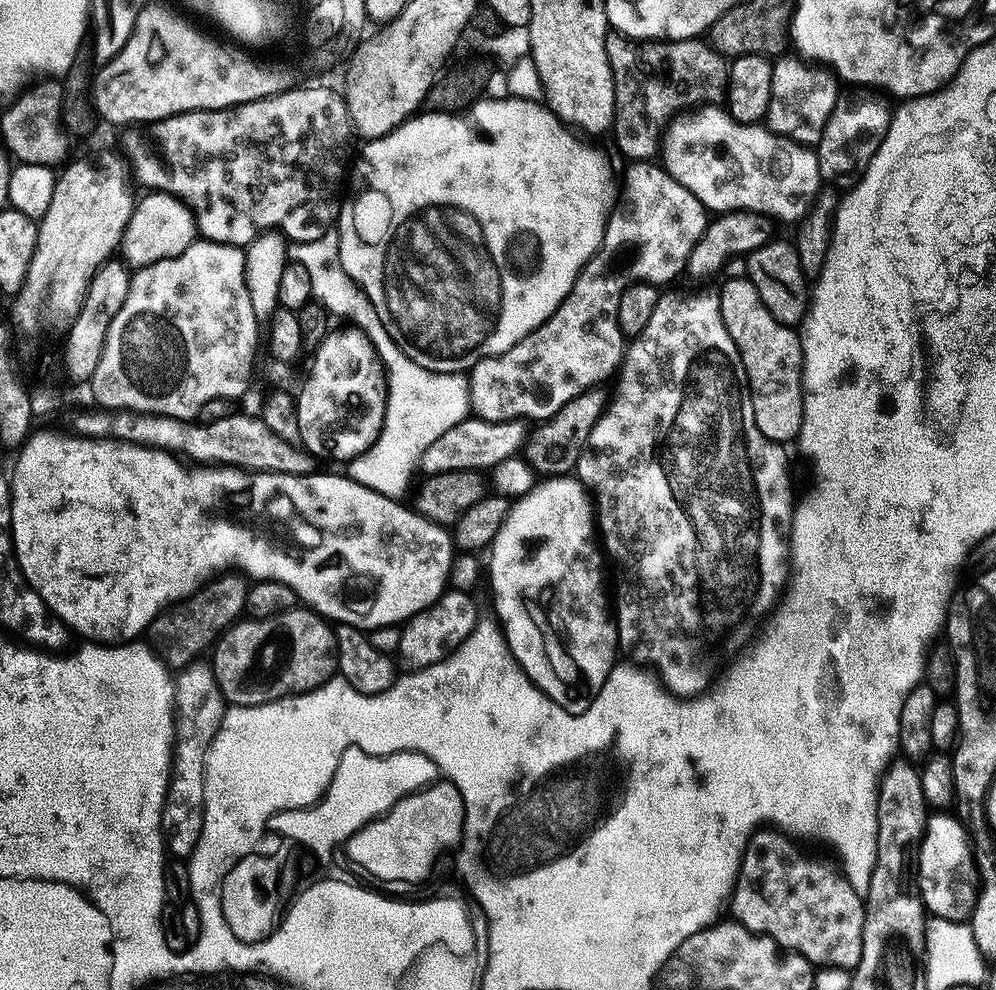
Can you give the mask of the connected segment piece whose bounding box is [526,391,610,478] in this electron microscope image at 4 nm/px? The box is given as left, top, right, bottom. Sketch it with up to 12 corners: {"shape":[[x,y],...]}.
{"shape":[[583,392],[543,421],[526,459],[544,478],[569,475],[609,404]]}

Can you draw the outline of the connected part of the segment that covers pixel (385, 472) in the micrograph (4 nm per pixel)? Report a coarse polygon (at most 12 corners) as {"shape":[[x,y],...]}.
{"shape":[[339,231],[289,243],[313,297],[367,336],[384,425],[359,457],[399,497],[428,441],[469,419],[468,376],[415,364],[340,265]]}

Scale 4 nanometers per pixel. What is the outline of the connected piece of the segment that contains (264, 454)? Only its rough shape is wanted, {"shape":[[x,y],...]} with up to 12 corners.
{"shape":[[128,411],[127,444],[204,466],[306,476],[313,457],[263,419],[210,425]]}

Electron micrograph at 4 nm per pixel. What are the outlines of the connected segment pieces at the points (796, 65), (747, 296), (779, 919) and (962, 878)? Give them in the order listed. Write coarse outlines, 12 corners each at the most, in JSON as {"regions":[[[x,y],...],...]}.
{"regions":[[[795,55],[772,66],[766,127],[814,146],[837,81]],[[725,279],[722,322],[746,370],[754,422],[795,441],[804,346],[754,282]],[[787,831],[749,836],[735,923],[855,969],[864,900]],[[932,814],[916,860],[918,895],[942,920],[967,921],[978,873],[955,815]]]}

